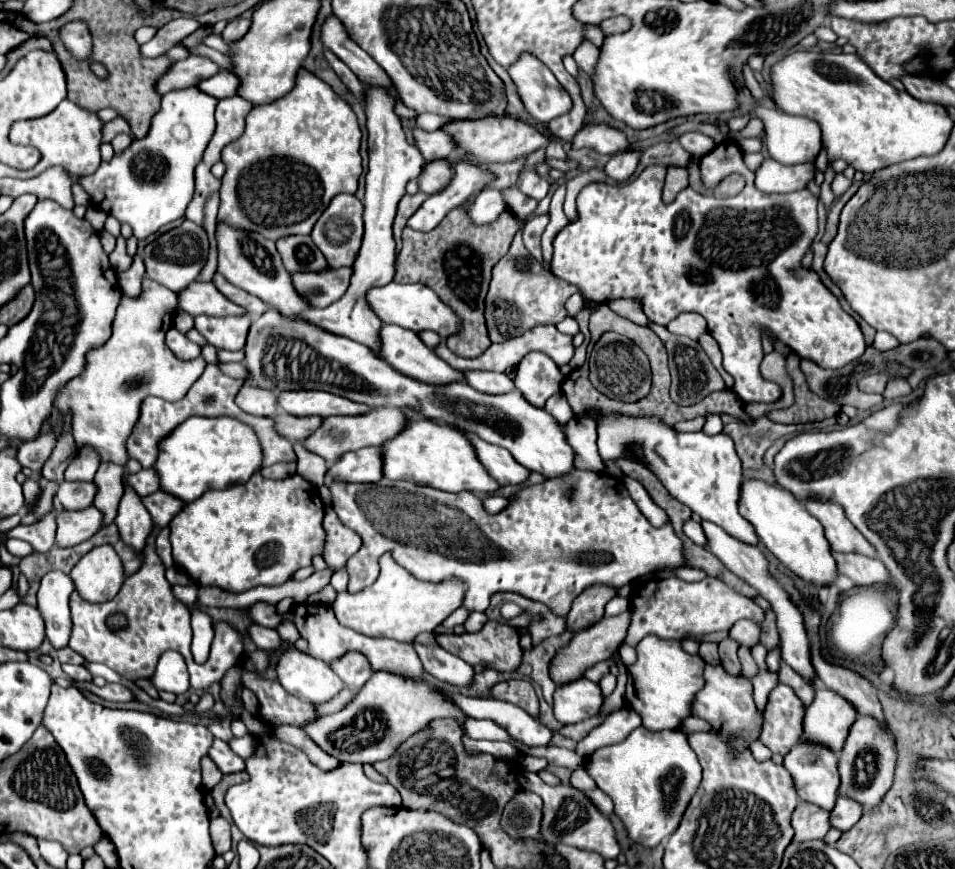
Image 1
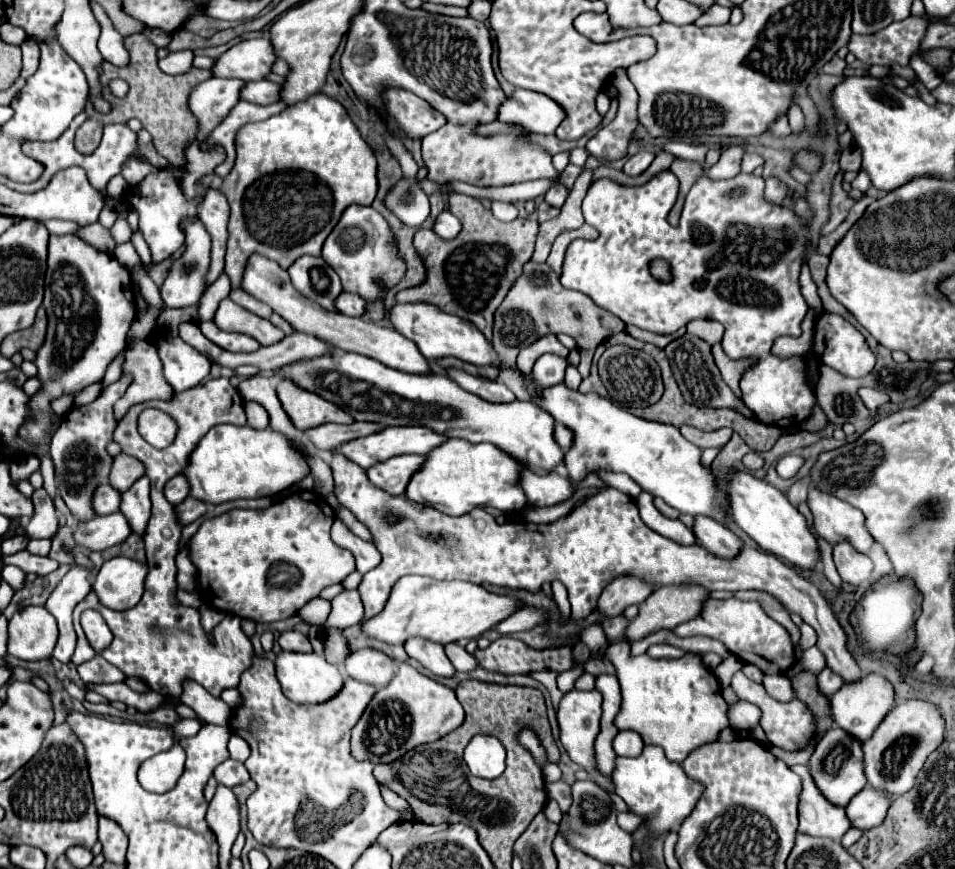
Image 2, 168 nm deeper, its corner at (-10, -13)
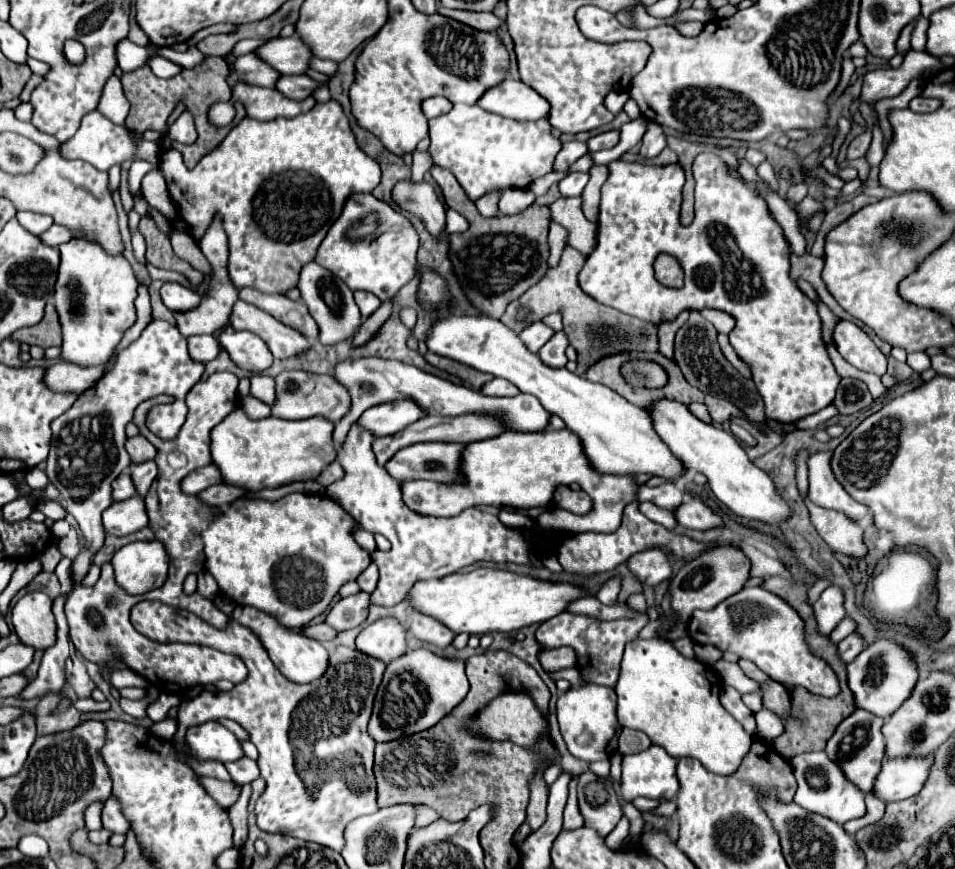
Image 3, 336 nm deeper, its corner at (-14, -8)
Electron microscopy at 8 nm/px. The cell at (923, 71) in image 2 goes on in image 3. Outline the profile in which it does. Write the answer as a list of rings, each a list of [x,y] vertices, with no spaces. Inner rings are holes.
[[[919,16],[919,18],[915,20],[913,34],[911,34],[911,48],[913,48],[913,50],[925,50],[927,28],[929,28],[929,20],[925,20],[925,18]]]

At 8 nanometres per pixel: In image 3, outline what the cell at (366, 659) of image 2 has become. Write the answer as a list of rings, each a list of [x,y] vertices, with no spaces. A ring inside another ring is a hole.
[[[393,616],[379,618],[361,630],[357,636],[357,648],[389,664],[407,652],[407,630]]]

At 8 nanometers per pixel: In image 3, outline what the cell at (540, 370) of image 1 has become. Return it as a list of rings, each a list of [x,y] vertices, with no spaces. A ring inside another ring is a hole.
[[[555,332],[553,338],[539,350],[539,356],[547,366],[563,368],[567,364],[567,356],[565,356],[567,346],[569,346],[569,342],[567,342],[565,332]]]

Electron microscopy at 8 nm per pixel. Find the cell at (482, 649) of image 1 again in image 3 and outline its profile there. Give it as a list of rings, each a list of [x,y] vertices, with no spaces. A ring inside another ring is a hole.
[[[553,648],[553,650],[541,650],[539,662],[547,672],[553,672],[561,668],[573,668],[577,658],[575,658],[575,650],[571,648]]]

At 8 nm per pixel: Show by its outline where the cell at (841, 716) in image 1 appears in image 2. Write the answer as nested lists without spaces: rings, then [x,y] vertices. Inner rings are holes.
[[[865,675],[859,683],[845,683],[831,699],[831,721],[835,727],[849,731],[849,735],[855,735],[861,743],[865,743],[875,727],[883,721],[883,717],[889,713],[893,707],[893,685],[885,681],[881,675]]]

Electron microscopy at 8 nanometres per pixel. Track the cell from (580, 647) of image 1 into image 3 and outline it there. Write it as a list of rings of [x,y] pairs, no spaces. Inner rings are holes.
[[[711,546],[707,554],[699,554],[699,558],[683,564],[677,576],[671,580],[671,608],[679,614],[681,622],[687,622],[693,610],[711,610],[725,598],[739,592],[749,580],[749,570],[751,562],[747,562],[747,556],[737,546]]]

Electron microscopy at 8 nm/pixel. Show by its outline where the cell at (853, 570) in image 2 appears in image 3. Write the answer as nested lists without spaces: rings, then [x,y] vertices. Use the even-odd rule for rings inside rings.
[[[803,496],[803,502],[807,504],[811,524],[815,526],[817,534],[831,546],[831,550],[863,558],[867,554],[867,548],[863,544],[863,526],[845,514],[837,510],[827,510],[809,500],[809,496]]]

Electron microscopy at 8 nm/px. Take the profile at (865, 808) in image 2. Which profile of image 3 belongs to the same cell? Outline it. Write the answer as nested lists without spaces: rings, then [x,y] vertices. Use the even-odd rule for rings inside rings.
[[[935,752],[919,758],[885,760],[873,786],[875,794],[885,802],[905,800],[919,794],[919,790],[929,778],[933,760],[935,760]]]

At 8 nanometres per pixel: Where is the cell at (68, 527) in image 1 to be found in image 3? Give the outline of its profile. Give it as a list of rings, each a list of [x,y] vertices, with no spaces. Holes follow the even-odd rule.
[[[139,496],[129,498],[129,502],[127,500],[113,502],[103,512],[103,526],[105,526],[105,532],[111,536],[127,536],[139,528],[145,528],[147,524],[149,524],[149,518],[147,518],[145,502]]]

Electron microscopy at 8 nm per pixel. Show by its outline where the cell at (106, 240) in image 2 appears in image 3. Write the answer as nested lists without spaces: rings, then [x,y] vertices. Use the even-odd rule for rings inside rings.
[[[53,224],[49,230],[45,230],[45,232],[39,236],[39,240],[41,240],[43,244],[47,244],[47,246],[59,246],[59,244],[71,240],[71,232],[69,232],[67,228],[63,228],[63,226]]]

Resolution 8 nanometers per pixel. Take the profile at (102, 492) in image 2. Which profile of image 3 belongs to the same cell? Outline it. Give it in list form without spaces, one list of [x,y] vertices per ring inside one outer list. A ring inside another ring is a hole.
[[[125,470],[115,482],[113,482],[113,500],[119,502],[119,500],[127,500],[135,496],[135,484],[131,482],[131,474],[129,470]]]

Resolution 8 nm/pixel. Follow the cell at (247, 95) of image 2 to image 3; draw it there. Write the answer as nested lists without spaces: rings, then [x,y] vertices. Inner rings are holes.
[[[283,76],[275,88],[281,90],[291,100],[305,100],[315,92],[315,86],[321,86],[321,82],[309,78],[309,76]]]

